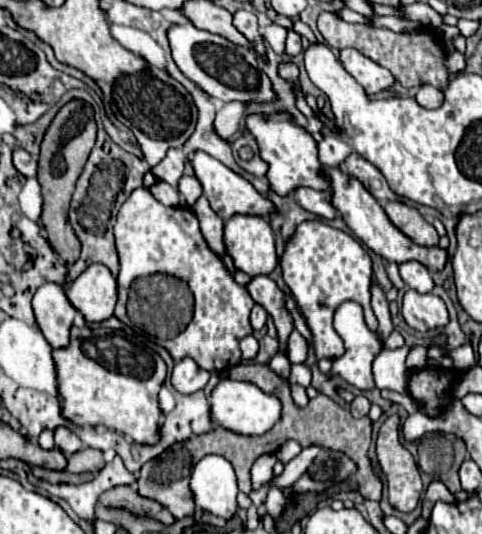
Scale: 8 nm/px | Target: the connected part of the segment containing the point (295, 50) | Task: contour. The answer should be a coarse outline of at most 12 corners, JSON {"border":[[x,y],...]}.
{"border":[[297,32],[287,34],[289,56],[301,54],[301,36]]}

